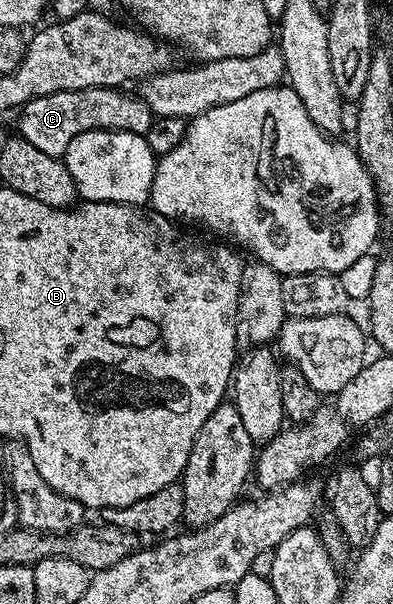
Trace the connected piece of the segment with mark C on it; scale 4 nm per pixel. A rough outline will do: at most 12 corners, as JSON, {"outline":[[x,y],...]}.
{"outline":[[117,87],[58,91],[24,103],[18,134],[66,156],[90,131],[146,136],[156,116]]}

